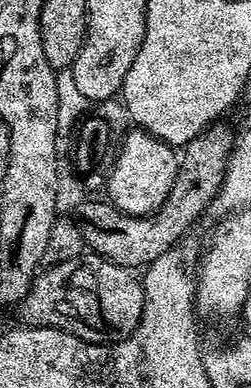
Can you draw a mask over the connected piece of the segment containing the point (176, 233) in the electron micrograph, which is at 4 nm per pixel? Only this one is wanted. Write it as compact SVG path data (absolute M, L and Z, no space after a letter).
M213 123L179 152L174 185L166 201L153 215L127 215L125 211L118 210L111 201L103 198L78 204L74 215L80 224L85 248L111 263L129 269L143 269L158 257L162 257L162 253L177 246L191 232L188 230L192 223L198 222L204 211L206 215L214 197L220 192L228 168L228 158L231 157L234 146L234 131L232 135L231 129L225 123Z

